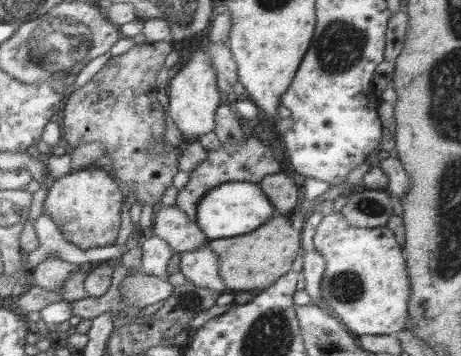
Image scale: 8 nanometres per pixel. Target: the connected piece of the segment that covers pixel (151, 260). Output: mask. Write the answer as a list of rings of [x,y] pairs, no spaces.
[[[158,236],[146,238],[146,241],[140,242],[140,246],[143,251],[141,270],[148,275],[166,274],[168,261],[176,252],[175,249],[172,249],[167,241]]]

